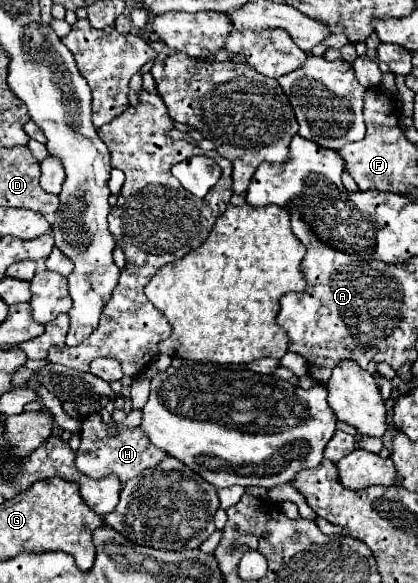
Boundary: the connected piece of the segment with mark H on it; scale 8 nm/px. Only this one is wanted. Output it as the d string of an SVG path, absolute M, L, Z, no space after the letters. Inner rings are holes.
M90 412L82 418L82 432L80 432L80 448L76 452L76 468L92 478L104 478L108 474L116 474L120 482L132 480L140 476L144 470L154 468L156 462L164 460L164 450L152 446L148 436L136 428L118 428L114 424L106 424L98 412ZM116 428L118 434L112 436L108 430Z

